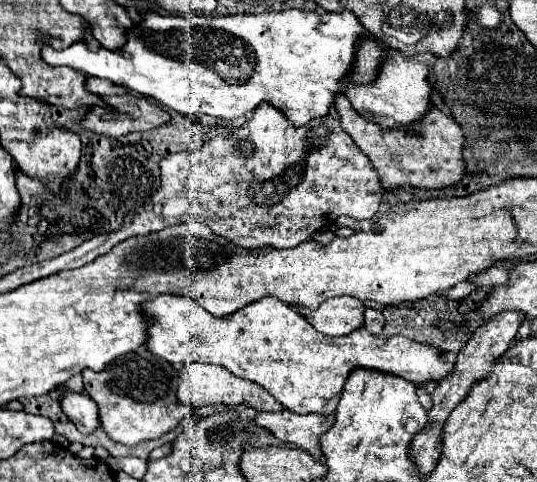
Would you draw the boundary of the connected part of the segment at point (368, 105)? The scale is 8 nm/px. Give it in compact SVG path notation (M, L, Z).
M391 51L387 55L387 61L383 63L383 71L379 71L377 81L373 81L371 85L349 85L343 91L351 99L355 111L359 111L369 121L375 121L383 127L395 127L395 125L409 127L429 109L431 103L429 67L413 59L405 59L397 51Z

